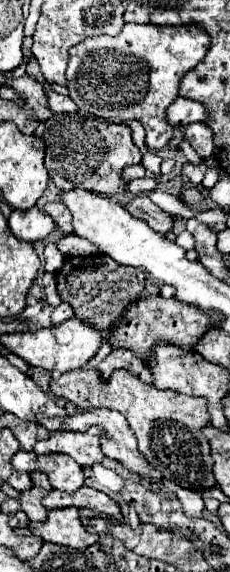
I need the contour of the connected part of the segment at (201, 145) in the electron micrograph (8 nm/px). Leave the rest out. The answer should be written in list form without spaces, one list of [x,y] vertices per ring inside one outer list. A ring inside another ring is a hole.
[[[192,122],[186,126],[184,138],[190,142],[190,146],[200,154],[200,158],[208,158],[214,152],[214,142],[212,142],[212,130],[204,122]]]

